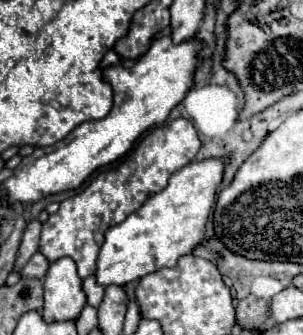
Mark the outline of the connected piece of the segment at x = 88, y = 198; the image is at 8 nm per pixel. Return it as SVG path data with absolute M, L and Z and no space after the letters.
M174 119L148 131L142 141L132 151L130 159L120 163L116 169L102 171L80 195L68 197L60 203L60 209L48 217L42 225L42 237L38 251L50 261L60 257L72 257L78 265L78 275L84 279L94 275L98 251L104 243L104 233L108 227L122 223L130 213L142 207L142 203L168 185L168 179L194 161L200 149L200 139L194 125L188 119Z

